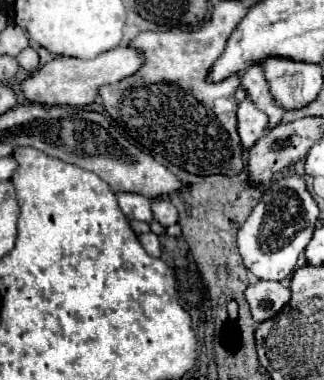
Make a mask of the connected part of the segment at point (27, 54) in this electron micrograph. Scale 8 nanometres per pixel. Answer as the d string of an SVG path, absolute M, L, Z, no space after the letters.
M31 46L23 48L23 50L17 54L17 62L19 62L19 66L25 68L27 72L35 72L35 70L39 68L39 56L37 56L37 52L35 52Z

